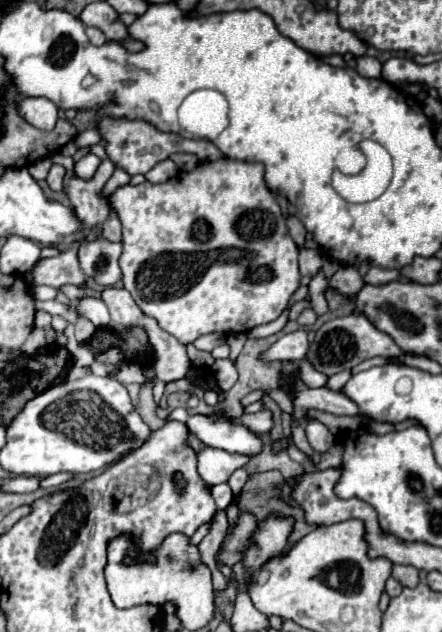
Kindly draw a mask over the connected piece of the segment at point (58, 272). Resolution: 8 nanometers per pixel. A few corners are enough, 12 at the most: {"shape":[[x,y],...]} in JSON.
{"shape":[[80,242],[32,266],[32,284],[84,284]]}

